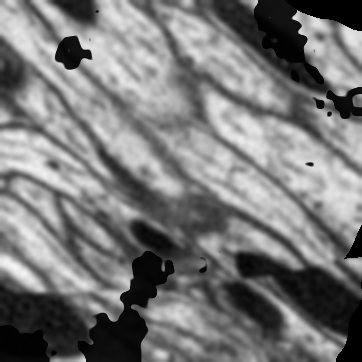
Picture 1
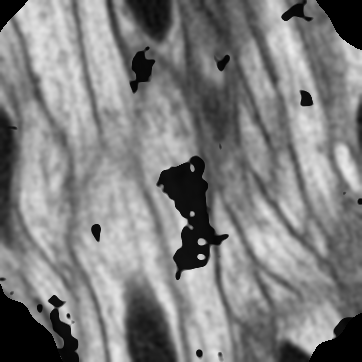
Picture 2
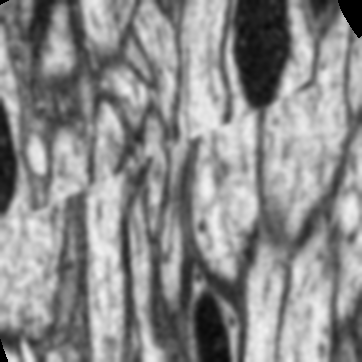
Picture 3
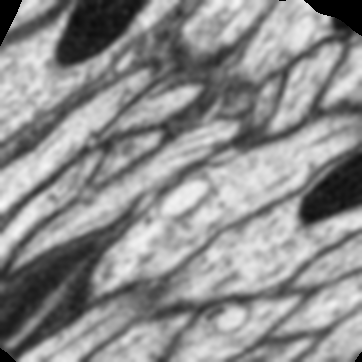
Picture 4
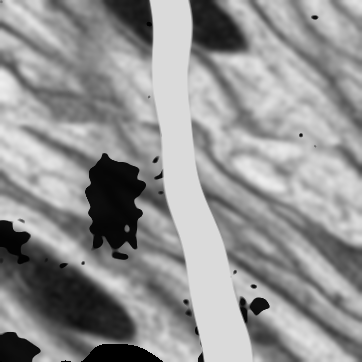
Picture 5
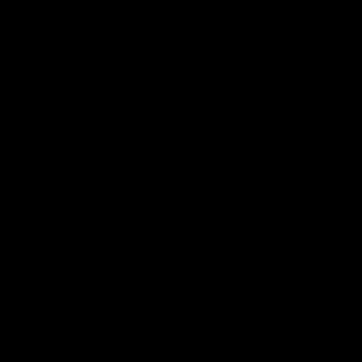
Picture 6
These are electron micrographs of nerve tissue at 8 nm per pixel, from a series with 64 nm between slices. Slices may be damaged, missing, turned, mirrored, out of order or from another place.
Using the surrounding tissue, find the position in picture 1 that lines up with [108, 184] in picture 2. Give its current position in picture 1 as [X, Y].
[192, 114]

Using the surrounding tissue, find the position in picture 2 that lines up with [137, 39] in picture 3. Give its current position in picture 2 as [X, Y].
[269, 298]

